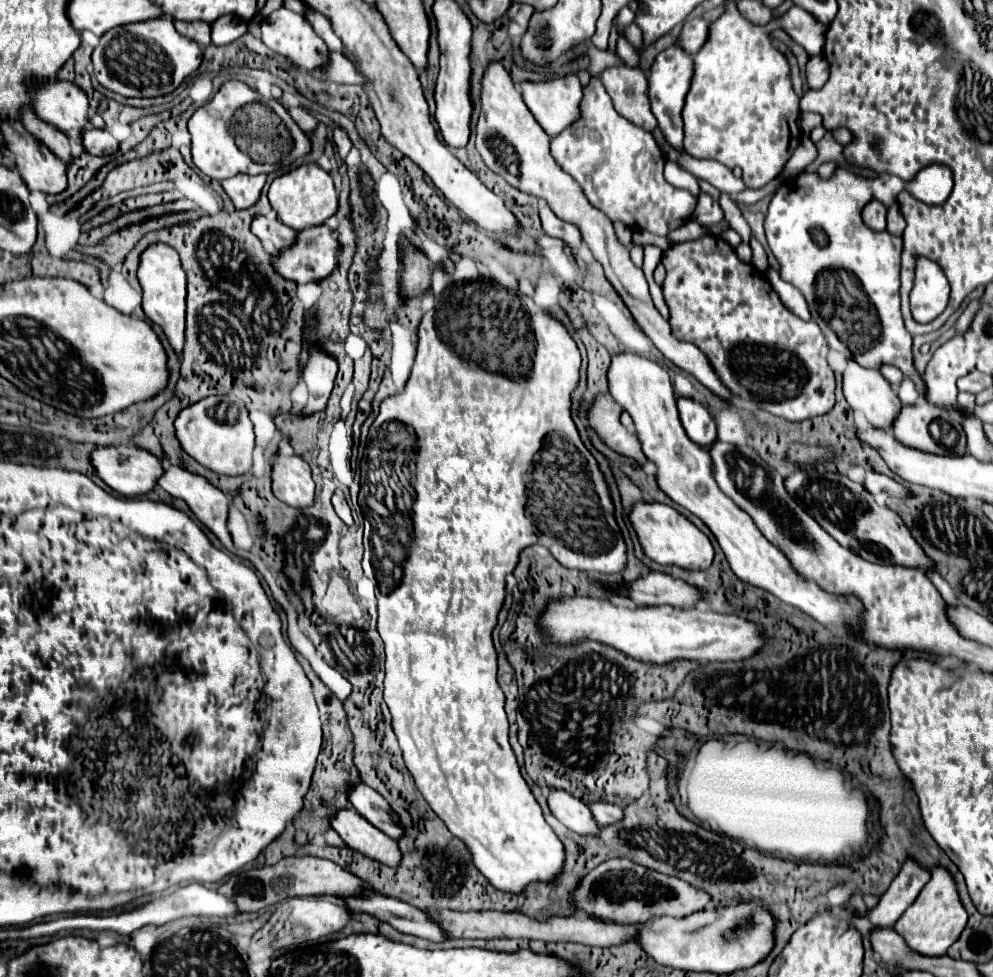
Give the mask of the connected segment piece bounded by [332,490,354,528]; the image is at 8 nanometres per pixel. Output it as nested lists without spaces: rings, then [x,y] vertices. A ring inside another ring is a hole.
[[[340,490],[332,496],[332,506],[334,506],[336,514],[340,516],[340,520],[342,520],[348,528],[352,528],[352,526],[354,526],[354,520],[352,520],[352,514],[350,514],[350,506],[348,506],[348,502],[346,502],[346,498],[344,498],[344,494],[342,494]]]

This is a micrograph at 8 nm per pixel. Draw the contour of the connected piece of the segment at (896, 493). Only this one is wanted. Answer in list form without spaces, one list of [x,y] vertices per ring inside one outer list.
[[[874,472],[866,474],[864,488],[872,494],[886,494],[886,496],[894,496],[894,498],[906,498],[908,496],[906,488],[896,484],[892,478],[882,476],[882,474],[874,474]]]

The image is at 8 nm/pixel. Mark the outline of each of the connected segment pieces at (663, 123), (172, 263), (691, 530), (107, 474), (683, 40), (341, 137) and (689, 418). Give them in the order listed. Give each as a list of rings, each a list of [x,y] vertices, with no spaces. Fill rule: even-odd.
[[[672,46],[664,50],[656,62],[652,64],[650,76],[648,76],[648,90],[650,90],[650,104],[652,112],[658,120],[660,130],[664,132],[668,144],[674,150],[682,150],[682,108],[684,108],[684,98],[690,90],[690,82],[694,76],[694,58],[682,50],[680,46]]]
[[[164,244],[150,246],[142,254],[140,268],[138,268],[138,280],[142,286],[142,310],[144,310],[146,318],[164,330],[174,352],[178,356],[182,356],[184,314],[186,314],[186,274],[180,266],[178,254],[174,254],[174,250]]]
[[[638,502],[630,510],[630,524],[638,536],[638,542],[644,550],[644,554],[662,564],[662,566],[678,566],[686,570],[706,570],[712,564],[714,548],[706,534],[702,534],[688,518],[684,518],[680,512],[666,504],[658,502]]]
[[[136,446],[96,448],[90,454],[90,462],[92,462],[98,478],[122,496],[144,496],[146,492],[150,492],[154,488],[158,476],[162,476],[162,472],[164,472],[160,466],[160,460],[154,454],[150,454],[142,448],[136,448]]]
[[[704,18],[686,20],[678,44],[682,44],[682,48],[686,48],[690,54],[698,54],[704,42],[708,40],[708,32],[710,32],[710,22],[706,22]]]
[[[336,128],[336,130],[334,130],[334,142],[336,142],[336,146],[338,146],[340,158],[344,160],[346,154],[350,152],[350,148],[352,148],[352,142],[350,142],[350,138],[348,138],[348,134],[346,134],[344,128]]]
[[[678,398],[678,414],[686,434],[700,446],[710,448],[716,440],[716,424],[704,404],[692,398]]]

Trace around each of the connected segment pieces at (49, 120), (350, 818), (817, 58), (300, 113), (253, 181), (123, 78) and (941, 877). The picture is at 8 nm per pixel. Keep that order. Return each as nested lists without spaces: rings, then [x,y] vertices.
[[[72,82],[46,84],[34,96],[34,112],[46,124],[64,132],[76,146],[82,146],[82,132],[90,126],[88,98]]]
[[[342,808],[330,818],[330,826],[338,832],[348,848],[362,852],[368,858],[374,858],[388,866],[398,866],[400,852],[394,840],[384,832],[378,832],[370,822],[366,822],[354,808]]]
[[[822,54],[811,56],[806,66],[810,88],[822,88],[829,78],[829,64]]]
[[[290,108],[288,112],[290,116],[294,116],[294,120],[298,120],[298,126],[304,132],[314,132],[318,128],[318,120],[312,114],[308,114],[304,108]]]
[[[238,174],[230,180],[224,180],[222,188],[230,196],[236,210],[246,210],[258,202],[264,182],[266,182],[266,176]]]
[[[148,20],[146,24],[126,24],[100,38],[92,54],[96,78],[108,90],[124,98],[156,98],[174,92],[186,76],[202,64],[200,46],[176,32],[172,20]]]
[[[938,866],[932,870],[932,880],[922,888],[916,902],[900,916],[894,928],[916,952],[922,952],[924,956],[940,956],[946,954],[946,950],[958,940],[966,926],[966,918],[954,876],[946,868]]]

